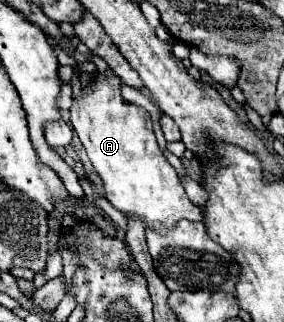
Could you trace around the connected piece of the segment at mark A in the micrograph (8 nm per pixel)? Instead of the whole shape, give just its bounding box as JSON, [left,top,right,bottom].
[70,73,202,235]

